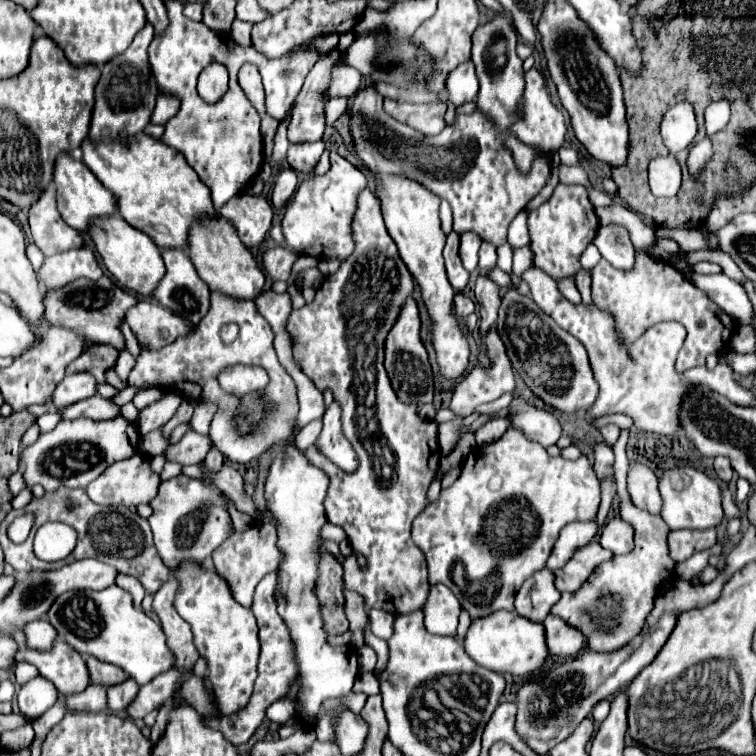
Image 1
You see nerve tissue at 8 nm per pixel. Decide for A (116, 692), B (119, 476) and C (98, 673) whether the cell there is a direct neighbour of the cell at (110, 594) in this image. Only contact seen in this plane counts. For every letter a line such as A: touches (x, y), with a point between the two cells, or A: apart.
A: touches (135, 681)
B: apart
C: touches (108, 662)

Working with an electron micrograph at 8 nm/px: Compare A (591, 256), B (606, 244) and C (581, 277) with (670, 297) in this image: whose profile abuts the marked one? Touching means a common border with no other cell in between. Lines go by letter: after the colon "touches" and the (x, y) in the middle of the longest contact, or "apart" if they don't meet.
A: touches (595, 264)
B: touches (618, 267)
C: touches (591, 286)

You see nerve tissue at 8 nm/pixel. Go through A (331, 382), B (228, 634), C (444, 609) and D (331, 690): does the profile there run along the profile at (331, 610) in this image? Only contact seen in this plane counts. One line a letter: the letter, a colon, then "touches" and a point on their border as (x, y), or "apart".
A: touches (342, 573)
B: apart
C: apart
D: touches (316, 595)

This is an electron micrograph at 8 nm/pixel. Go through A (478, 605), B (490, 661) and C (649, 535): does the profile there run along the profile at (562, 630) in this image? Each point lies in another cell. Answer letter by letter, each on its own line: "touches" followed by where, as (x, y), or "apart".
A: apart
B: touches (545, 640)
C: touches (571, 625)

